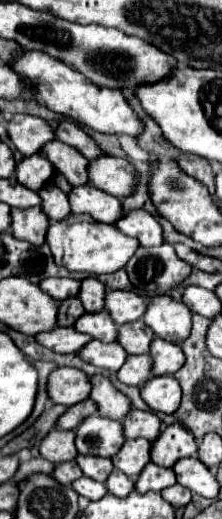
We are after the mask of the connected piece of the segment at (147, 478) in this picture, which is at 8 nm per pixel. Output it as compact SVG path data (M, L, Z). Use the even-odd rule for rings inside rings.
M148 463L142 469L140 477L136 479L134 487L138 493L146 493L146 491L162 491L174 483L176 483L176 475L172 469L164 469L156 463Z

